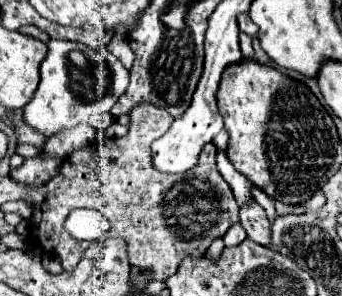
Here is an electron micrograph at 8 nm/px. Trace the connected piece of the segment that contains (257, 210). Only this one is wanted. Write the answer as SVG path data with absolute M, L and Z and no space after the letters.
M249 200L249 204L239 206L239 220L241 220L243 230L247 232L247 238L255 240L257 244L269 246L269 242L271 242L271 224L265 216L265 210L255 200Z

